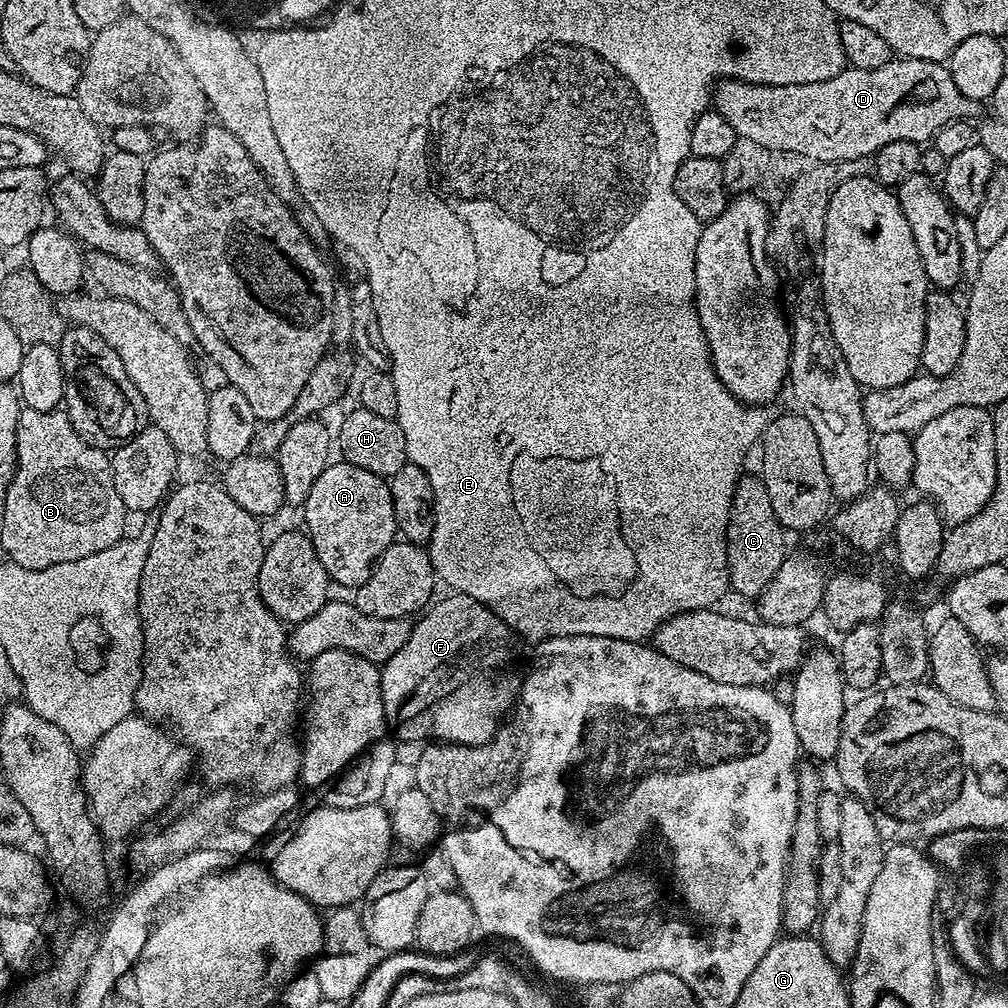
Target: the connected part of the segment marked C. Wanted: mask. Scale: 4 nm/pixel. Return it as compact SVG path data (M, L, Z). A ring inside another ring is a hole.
M754 476L741 477L736 484L731 502L730 516L727 518L727 568L729 587L746 598L757 599L781 568L786 549L785 529L777 520L770 496L763 481Z

